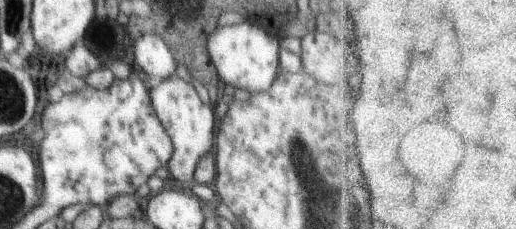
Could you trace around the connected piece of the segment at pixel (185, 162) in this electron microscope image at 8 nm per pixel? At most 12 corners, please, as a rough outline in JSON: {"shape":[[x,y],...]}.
{"shape":[[178,76],[149,96],[173,147],[168,173],[190,187],[215,143],[215,110]]}

